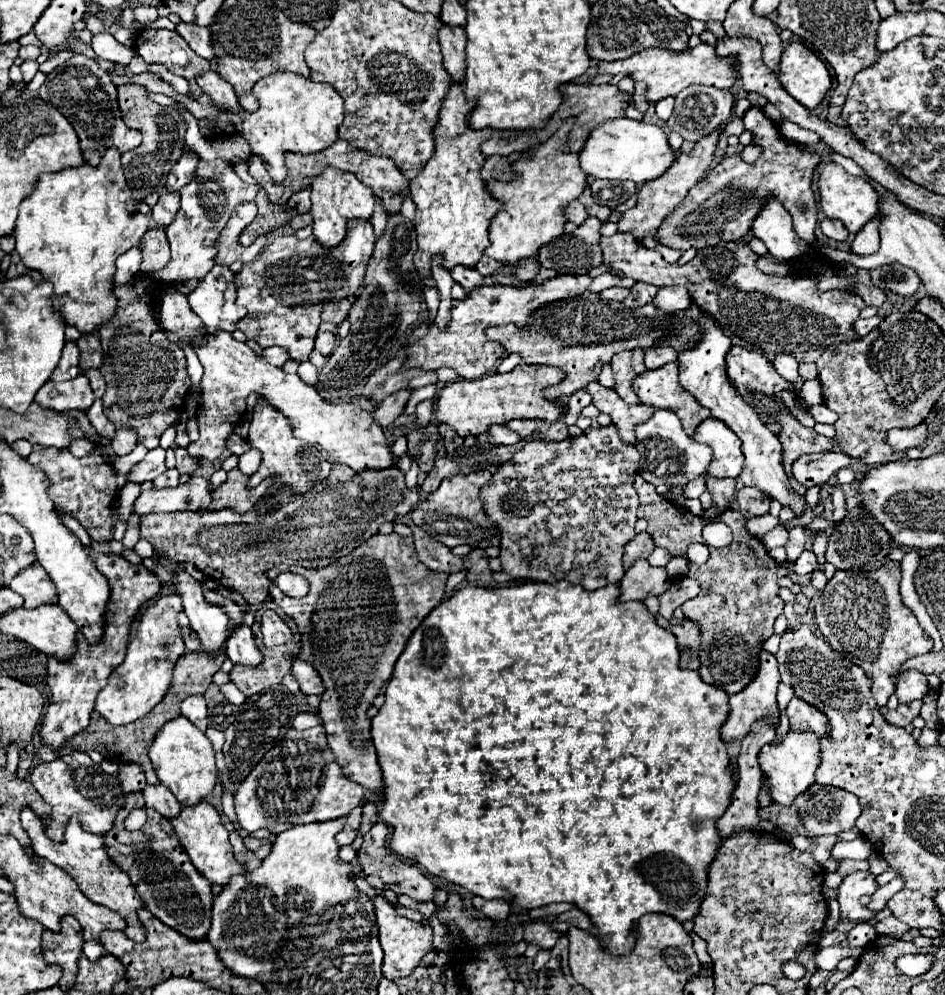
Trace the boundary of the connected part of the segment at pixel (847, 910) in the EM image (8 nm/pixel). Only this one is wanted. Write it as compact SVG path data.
M858 871L844 879L844 883L838 889L838 903L840 903L840 921L868 921L874 917L874 911L862 907L860 897L872 895L878 889L876 877L870 871Z

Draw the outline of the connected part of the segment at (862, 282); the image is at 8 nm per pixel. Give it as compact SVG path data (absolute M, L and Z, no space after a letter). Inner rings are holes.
M858 269L858 273L854 275L854 279L856 279L856 291L858 291L858 295L864 299L866 305L880 307L880 305L886 301L886 293L884 293L882 289L878 289L878 287L872 285L868 271Z

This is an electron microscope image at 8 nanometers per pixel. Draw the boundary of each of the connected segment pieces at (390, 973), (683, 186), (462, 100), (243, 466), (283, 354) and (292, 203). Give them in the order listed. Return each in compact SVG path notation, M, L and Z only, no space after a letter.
M382 895L374 897L372 901L376 905L376 921L378 921L378 929L380 929L380 945L384 949L382 973L384 973L386 979L408 977L420 965L422 957L426 953L434 951L434 945L432 945L432 927L396 915L394 905L390 905Z
M720 125L718 129L714 129L714 133L710 133L708 137L702 137L698 143L696 143L696 147L692 149L692 153L688 153L688 155L680 155L676 161L674 161L674 165L662 175L662 177L658 177L658 179L654 179L654 181L650 181L650 183L646 183L646 185L642 185L642 189L638 191L638 205L634 207L634 209L628 209L624 215L622 215L622 219L618 221L618 231L622 231L622 233L632 233L632 235L636 235L636 239L640 239L642 241L642 237L646 235L646 233L656 233L658 231L658 225L662 225L662 221L666 219L666 215L676 207L676 205L680 205L682 203L682 199L686 197L686 193L708 173L708 169L710 169L710 165L712 165L712 161L714 161L714 151L716 151L716 145L718 145L718 139L720 139L720 135L724 133L724 127L726 125Z
M452 83L446 99L442 101L440 119L434 129L436 153L418 173L418 177L410 181L410 195L416 205L414 223L418 233L414 267L422 279L430 277L430 263L436 255L442 257L442 267L448 271L456 265L474 267L490 243L490 221L504 205L486 189L486 181L480 177L480 169L486 161L480 145L492 137L492 131L474 131L466 125L472 107L474 103L466 99L464 87L460 83Z
M252 447L248 453L244 453L244 455L240 457L240 461L238 461L238 469L240 469L244 475L248 475L248 477L258 469L258 465L260 465L260 457L258 457L258 453L256 453L254 447Z
M268 347L268 349L264 349L262 357L264 357L270 365L276 365L276 367L282 367L282 365L290 359L290 355L288 355L288 351L286 351L284 347Z
M310 189L304 193L294 193L294 197L288 201L290 209L296 209L298 213L308 213L310 211Z

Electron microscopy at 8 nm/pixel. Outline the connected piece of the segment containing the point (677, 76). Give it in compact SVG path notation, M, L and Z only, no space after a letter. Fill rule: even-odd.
M700 43L694 49L684 49L684 51L670 51L670 49L644 49L642 53L636 53L634 57L628 57L624 61L612 61L612 63L598 63L600 73L628 73L634 81L646 81L648 91L646 97L652 103L658 103L662 97L668 95L678 95L682 89L690 85L712 85L712 87L732 87L736 83L736 61L734 57L718 57L714 53L714 47Z

